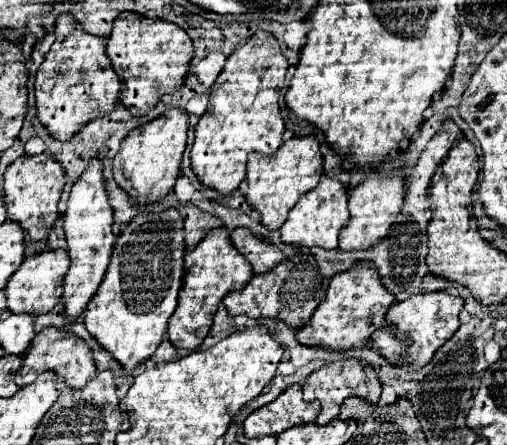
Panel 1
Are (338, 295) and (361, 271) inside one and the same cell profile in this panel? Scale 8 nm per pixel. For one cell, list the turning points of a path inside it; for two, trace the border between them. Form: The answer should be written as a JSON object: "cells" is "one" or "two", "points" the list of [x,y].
{"cells":"one","points":[[347,282]]}

